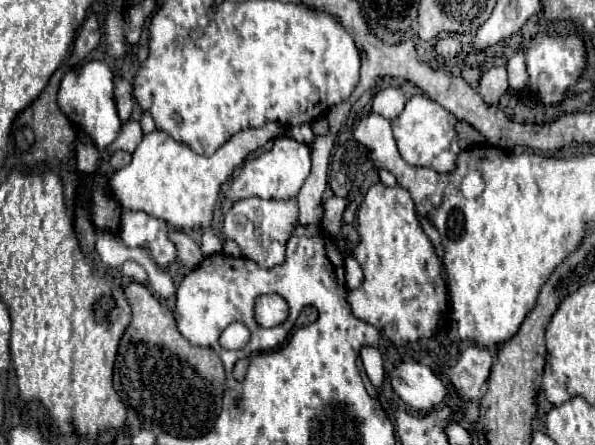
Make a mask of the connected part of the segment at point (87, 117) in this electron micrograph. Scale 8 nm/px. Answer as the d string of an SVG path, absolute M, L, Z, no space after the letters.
M91 60L85 62L79 68L69 70L59 86L57 92L57 104L61 112L85 134L89 134L99 150L105 150L119 134L121 130L121 120L117 116L117 108L113 102L113 70L103 62L103 60Z

